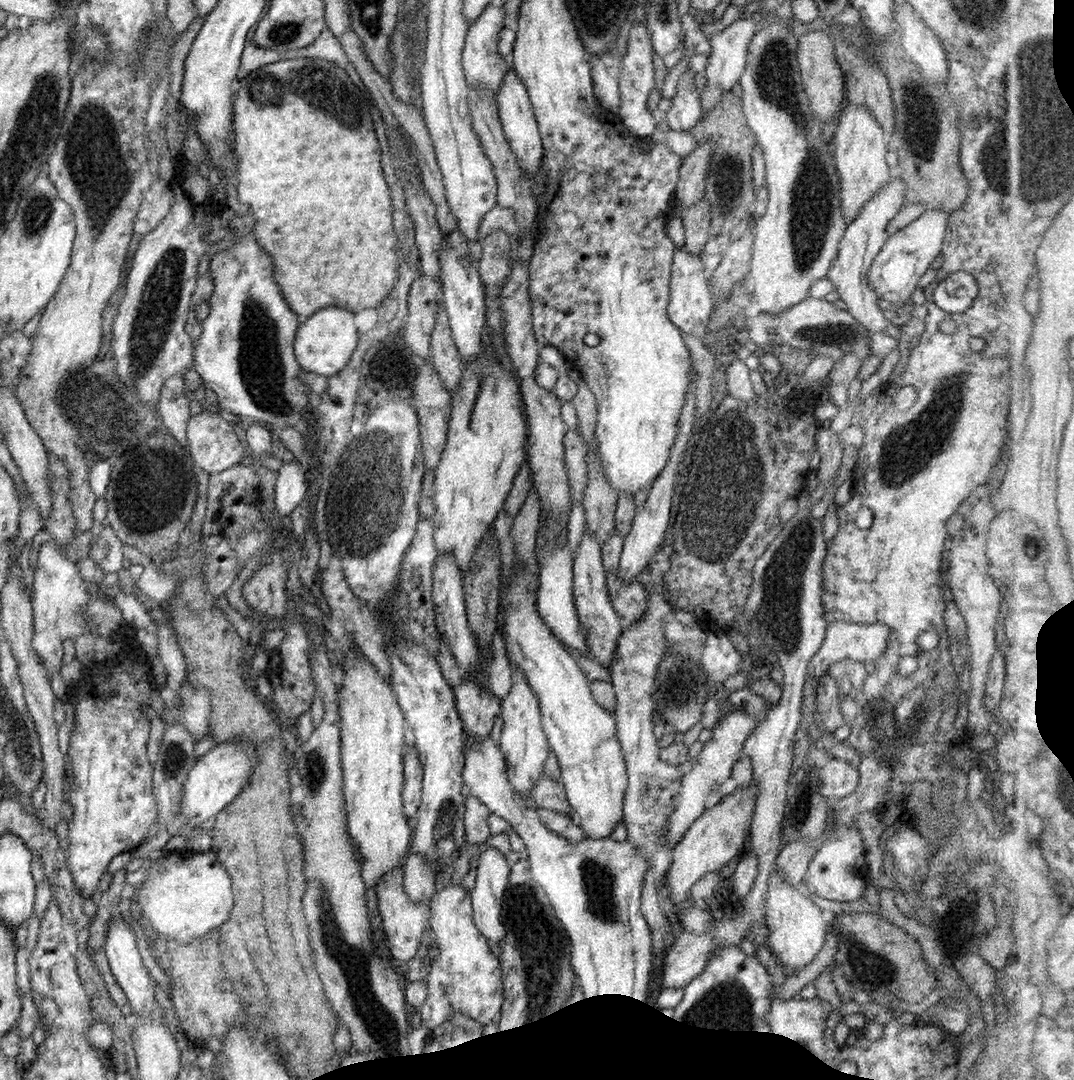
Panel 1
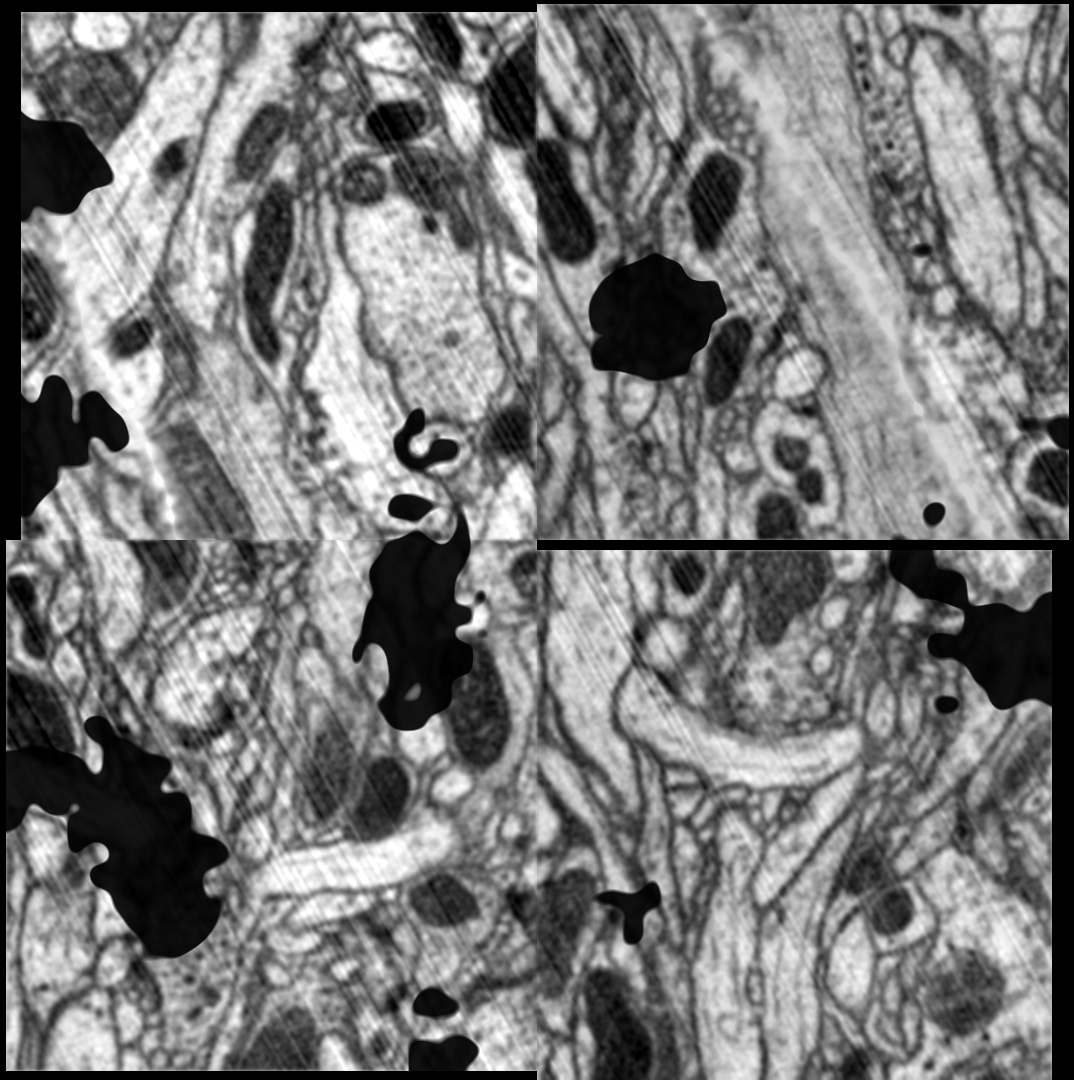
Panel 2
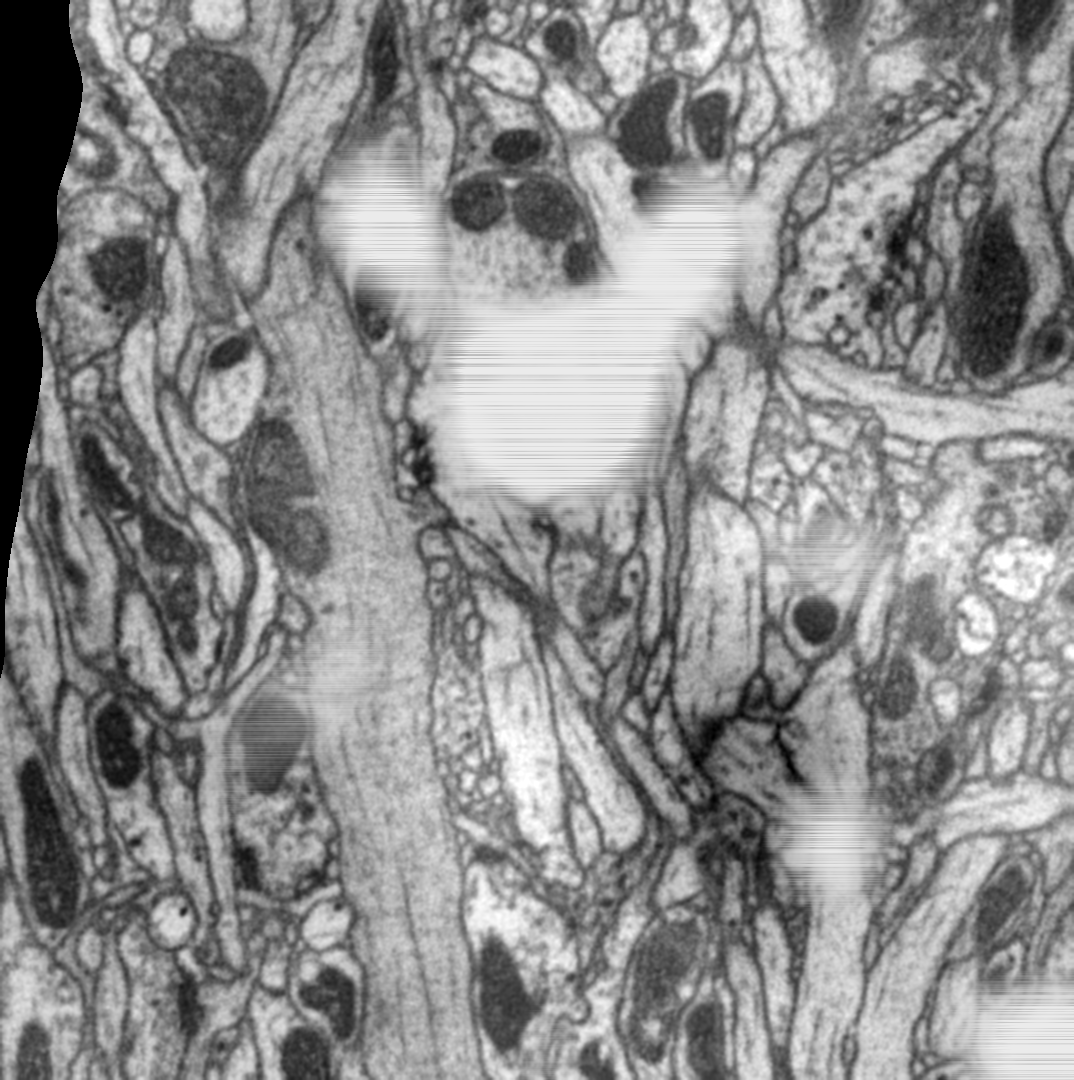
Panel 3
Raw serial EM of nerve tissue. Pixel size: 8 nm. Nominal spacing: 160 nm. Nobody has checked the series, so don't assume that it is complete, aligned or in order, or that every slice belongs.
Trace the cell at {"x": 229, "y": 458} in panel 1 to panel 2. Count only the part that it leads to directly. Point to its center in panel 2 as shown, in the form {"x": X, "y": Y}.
{"x": 337, "y": 524}

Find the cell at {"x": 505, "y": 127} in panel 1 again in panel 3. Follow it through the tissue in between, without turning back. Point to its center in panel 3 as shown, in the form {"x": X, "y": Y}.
{"x": 743, "y": 162}

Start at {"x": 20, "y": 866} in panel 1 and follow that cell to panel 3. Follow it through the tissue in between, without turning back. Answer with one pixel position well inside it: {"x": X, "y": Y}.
{"x": 171, "y": 924}

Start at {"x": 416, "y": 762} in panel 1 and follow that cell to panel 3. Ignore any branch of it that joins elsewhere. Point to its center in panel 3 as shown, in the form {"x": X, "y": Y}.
{"x": 585, "y": 834}

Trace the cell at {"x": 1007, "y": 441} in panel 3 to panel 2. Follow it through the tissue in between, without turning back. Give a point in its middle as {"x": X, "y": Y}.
{"x": 322, "y": 908}

